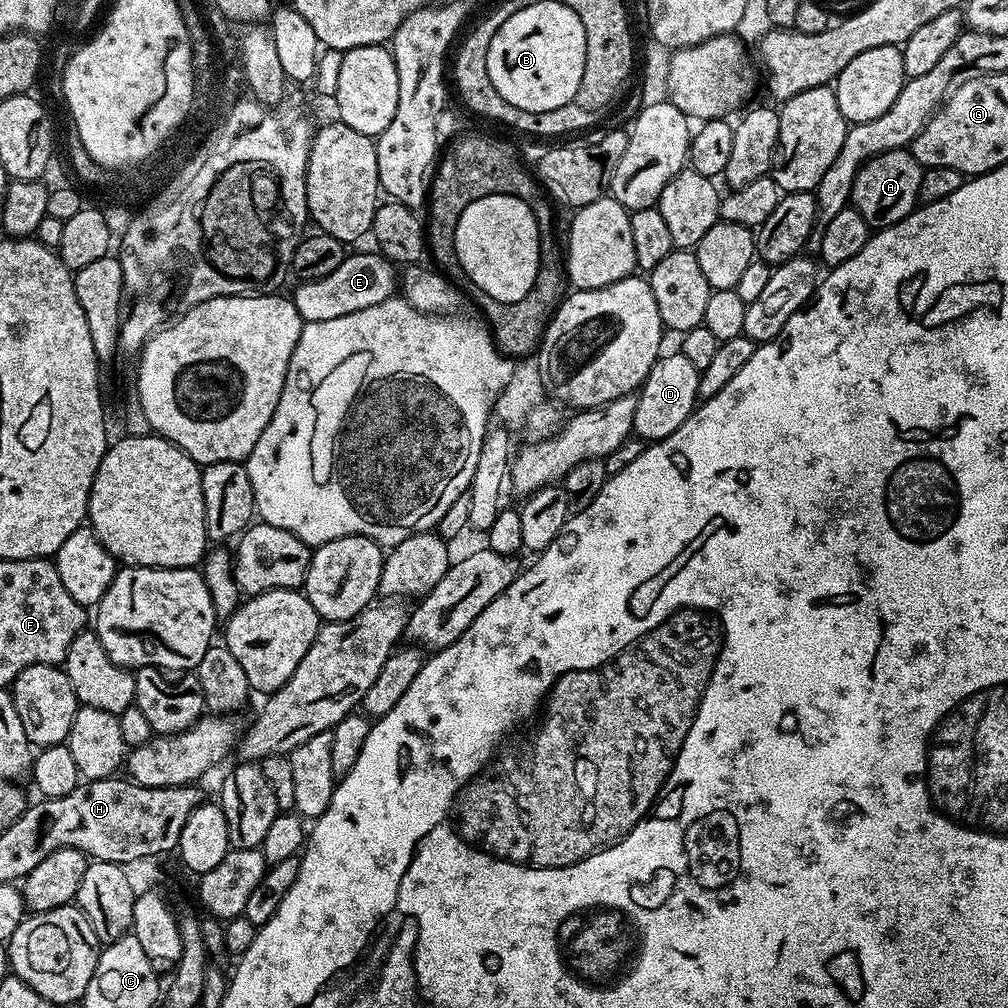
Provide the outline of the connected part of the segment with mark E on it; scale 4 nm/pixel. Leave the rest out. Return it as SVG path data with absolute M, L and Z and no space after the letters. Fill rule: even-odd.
M372 252L345 255L342 266L326 274L326 278L297 283L296 293L291 293L290 299L301 318L306 322L326 322L330 318L342 318L342 314L354 314L354 310L366 310L368 306L378 306L380 302L393 299L398 292L397 269L391 260Z

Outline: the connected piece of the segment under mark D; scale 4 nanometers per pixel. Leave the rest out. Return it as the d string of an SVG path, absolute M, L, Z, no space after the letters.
M672 350L669 356L661 355L638 389L633 433L645 442L670 438L670 434L674 434L674 430L678 430L678 426L682 426L682 422L696 411L699 381L700 372L679 350Z

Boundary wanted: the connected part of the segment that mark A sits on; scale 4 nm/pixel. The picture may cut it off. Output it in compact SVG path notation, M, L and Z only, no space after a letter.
M895 148L892 152L870 158L860 167L854 178L851 207L856 208L862 218L866 218L869 228L888 228L909 216L917 207L923 173L924 168L912 156L911 151L903 148Z

